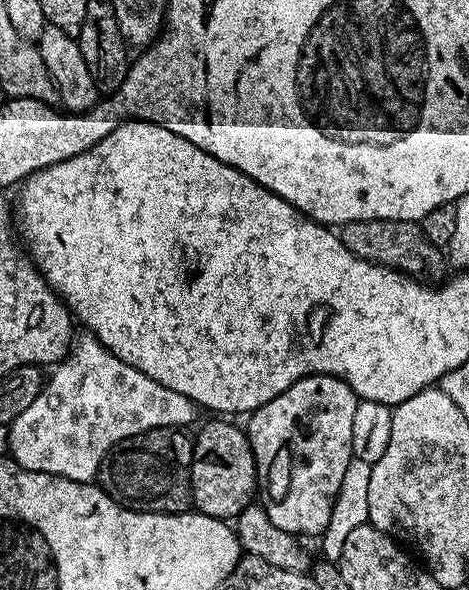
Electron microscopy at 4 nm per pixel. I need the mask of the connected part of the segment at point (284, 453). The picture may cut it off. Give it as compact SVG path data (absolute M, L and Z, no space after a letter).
M315 373L246 418L245 432L259 476L257 497L273 527L304 538L318 538L329 527L345 467L353 459L353 414L359 402L346 381Z

